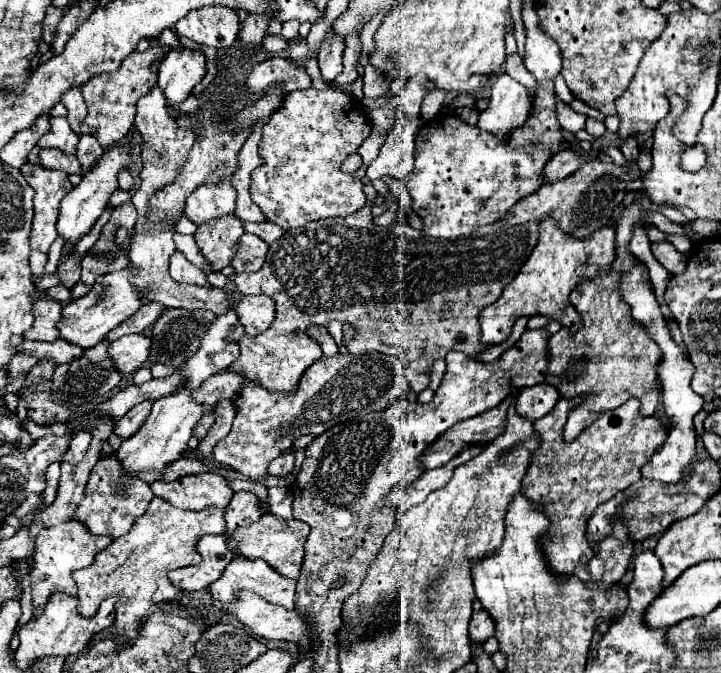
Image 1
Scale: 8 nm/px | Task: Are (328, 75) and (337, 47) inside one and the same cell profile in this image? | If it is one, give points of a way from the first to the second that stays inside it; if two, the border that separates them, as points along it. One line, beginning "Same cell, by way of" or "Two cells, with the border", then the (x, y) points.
Same cell, by way of (334, 61)

